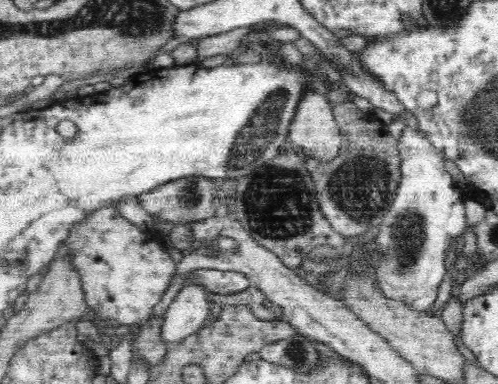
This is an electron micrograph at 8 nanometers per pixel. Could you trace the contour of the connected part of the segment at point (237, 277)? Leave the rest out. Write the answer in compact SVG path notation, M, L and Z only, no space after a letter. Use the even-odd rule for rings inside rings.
M197 269L187 273L183 285L200 284L207 294L232 295L247 290L250 285L248 276L237 271L217 269Z

